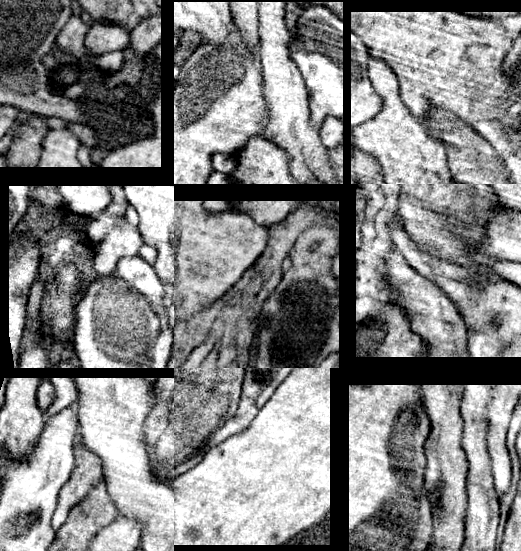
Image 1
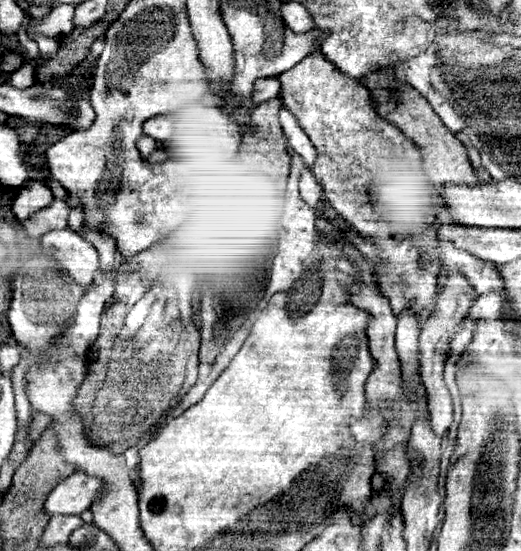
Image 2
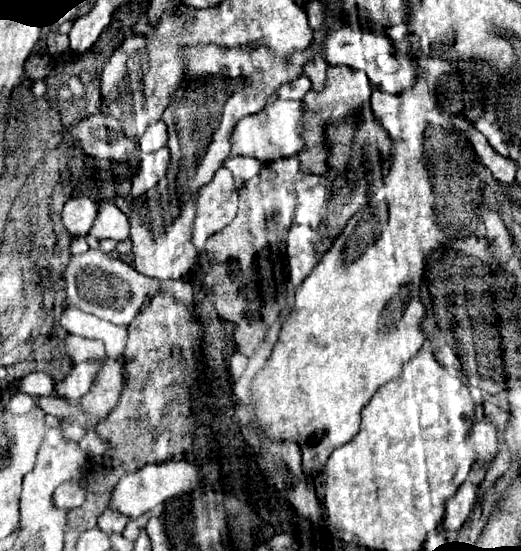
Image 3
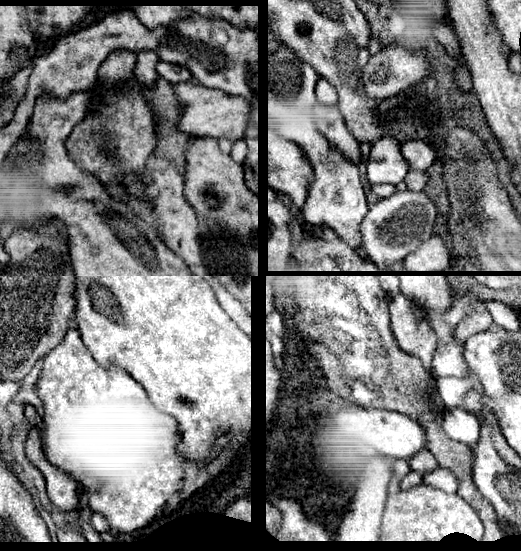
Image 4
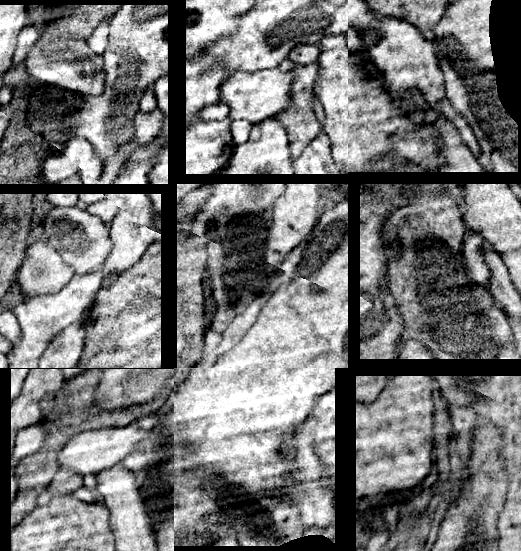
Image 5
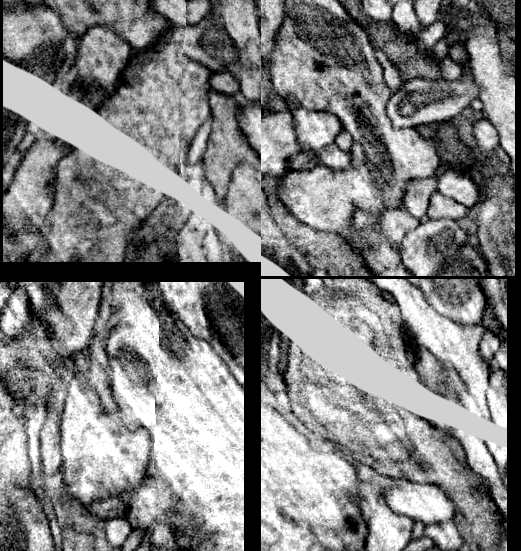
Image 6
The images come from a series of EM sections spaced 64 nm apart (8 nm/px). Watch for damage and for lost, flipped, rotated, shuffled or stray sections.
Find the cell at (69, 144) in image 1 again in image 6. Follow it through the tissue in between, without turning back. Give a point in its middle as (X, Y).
(486, 138)

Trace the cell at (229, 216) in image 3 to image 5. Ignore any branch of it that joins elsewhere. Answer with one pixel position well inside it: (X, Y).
(202, 149)

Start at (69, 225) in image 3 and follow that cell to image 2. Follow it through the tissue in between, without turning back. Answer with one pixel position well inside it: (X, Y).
(33, 197)

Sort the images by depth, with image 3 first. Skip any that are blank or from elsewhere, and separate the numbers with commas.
3, 4, 5, 6, 2, 1

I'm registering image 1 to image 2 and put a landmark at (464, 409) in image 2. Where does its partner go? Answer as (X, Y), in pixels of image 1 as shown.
(520, 477)

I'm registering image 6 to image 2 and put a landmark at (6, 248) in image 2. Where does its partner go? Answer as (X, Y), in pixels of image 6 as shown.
(492, 227)

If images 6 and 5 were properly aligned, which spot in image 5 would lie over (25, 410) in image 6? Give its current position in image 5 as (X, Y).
(469, 396)

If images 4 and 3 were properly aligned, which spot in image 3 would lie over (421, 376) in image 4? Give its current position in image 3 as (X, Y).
(96, 441)

